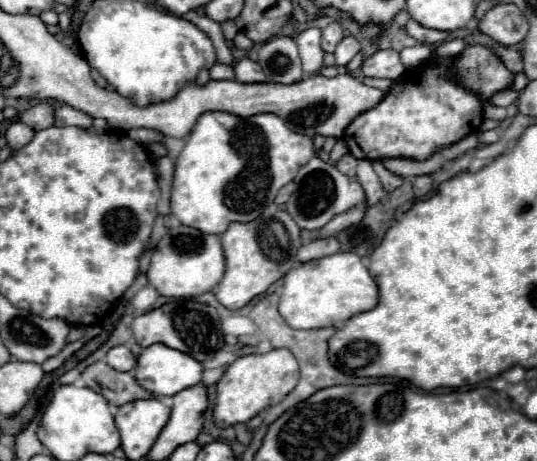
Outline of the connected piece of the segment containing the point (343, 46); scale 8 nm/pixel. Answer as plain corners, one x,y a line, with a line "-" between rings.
349,35
337,45
337,49
335,49
335,63
337,65
347,65
359,51
361,51
361,43
355,37

